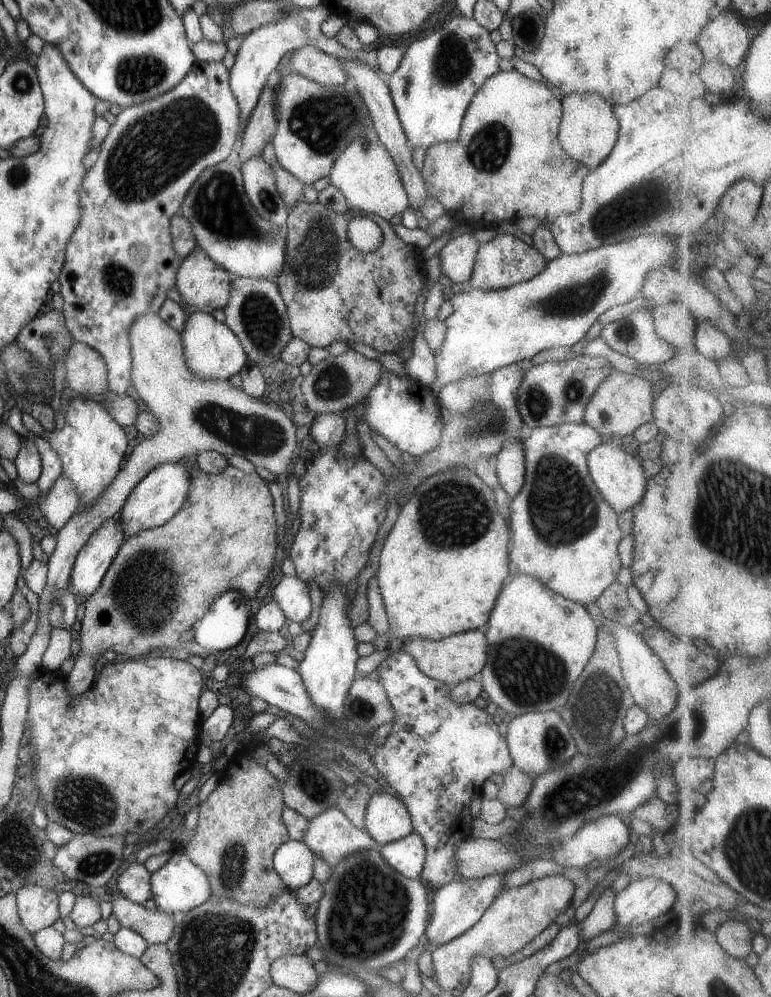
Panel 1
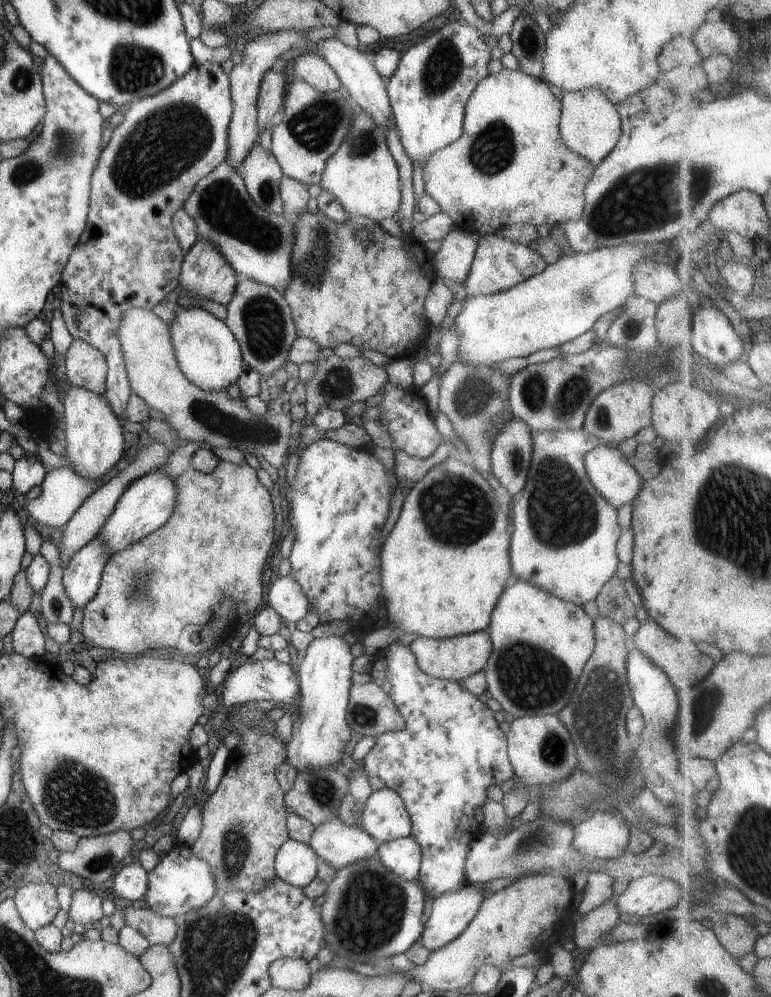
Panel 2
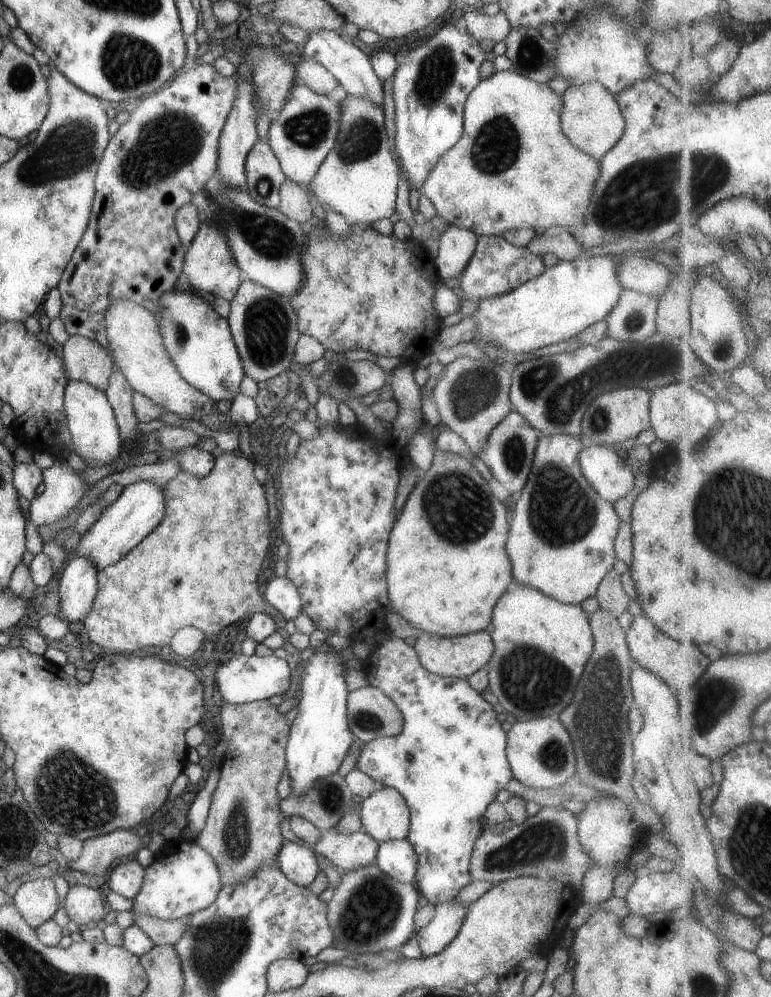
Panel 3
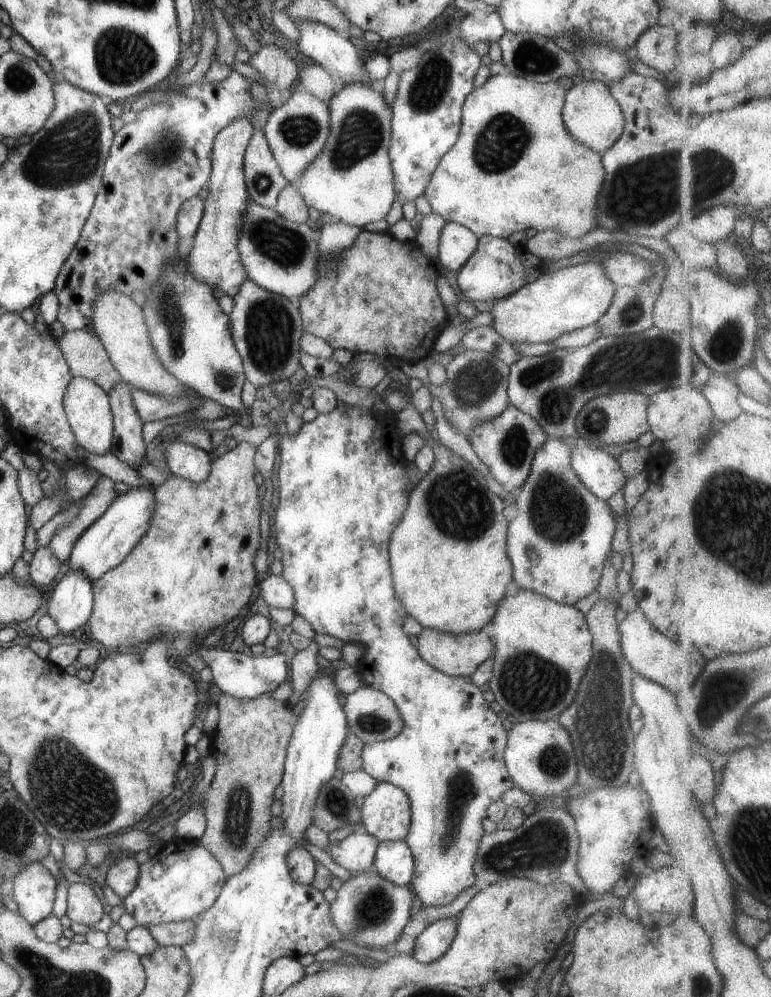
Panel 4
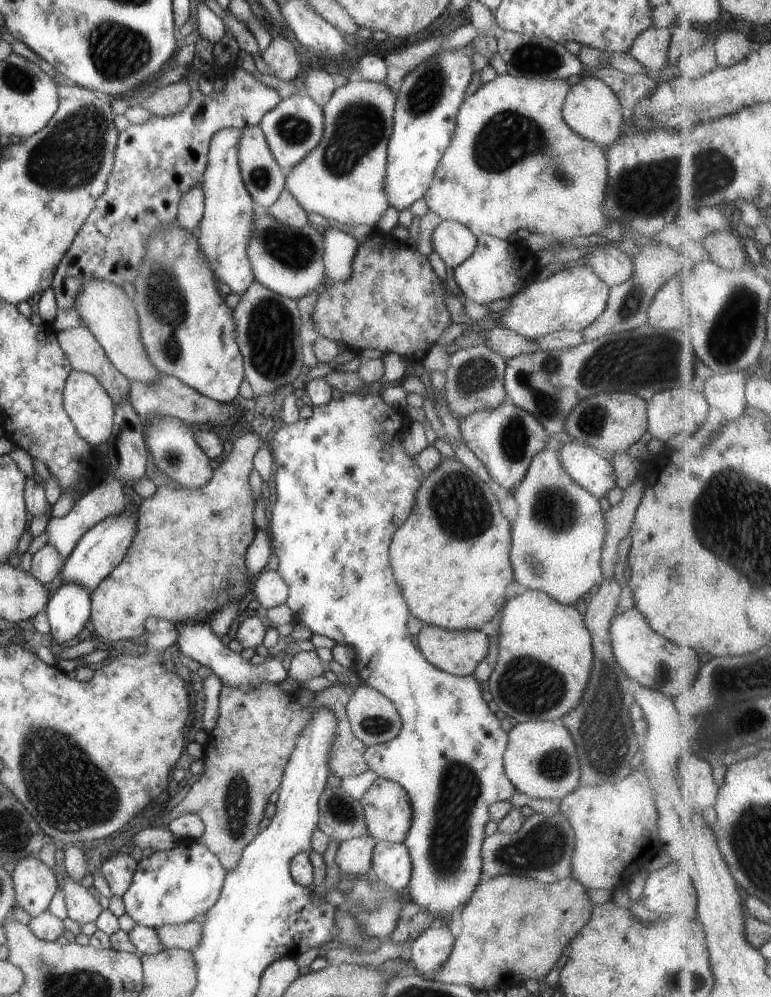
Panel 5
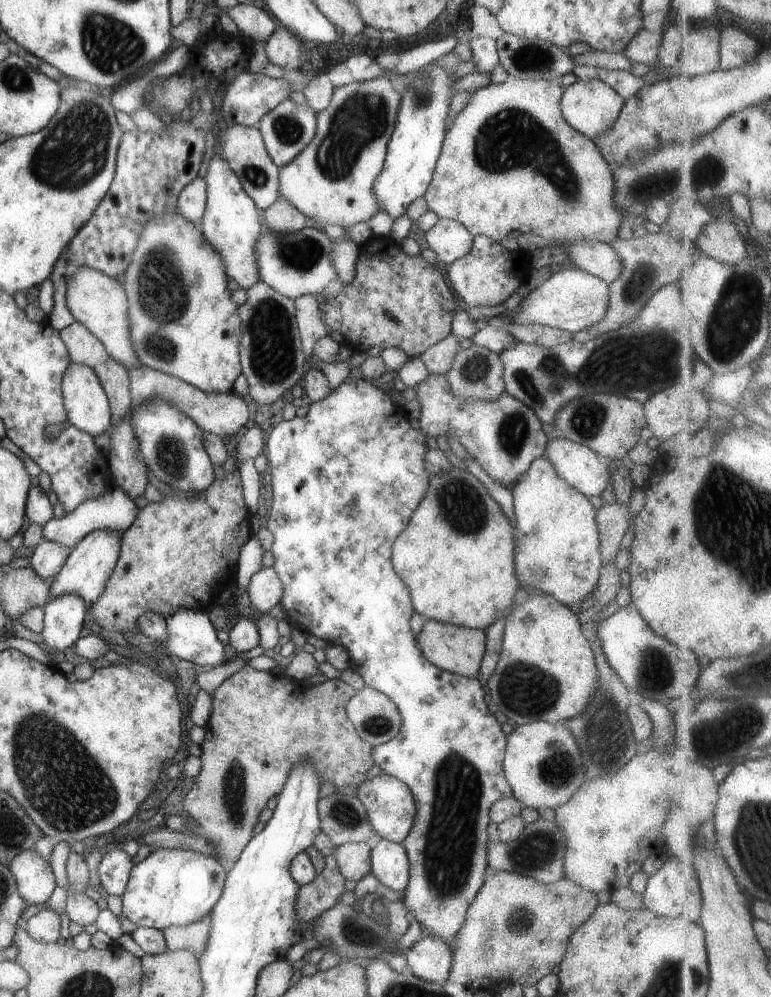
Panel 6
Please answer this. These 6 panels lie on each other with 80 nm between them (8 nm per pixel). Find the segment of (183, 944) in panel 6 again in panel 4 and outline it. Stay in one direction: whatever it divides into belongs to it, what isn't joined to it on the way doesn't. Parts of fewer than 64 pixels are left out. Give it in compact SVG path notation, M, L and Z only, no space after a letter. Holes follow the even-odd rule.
M192 919L161 922L160 924L145 924L145 930L151 934L158 947L181 947L187 944L193 936Z

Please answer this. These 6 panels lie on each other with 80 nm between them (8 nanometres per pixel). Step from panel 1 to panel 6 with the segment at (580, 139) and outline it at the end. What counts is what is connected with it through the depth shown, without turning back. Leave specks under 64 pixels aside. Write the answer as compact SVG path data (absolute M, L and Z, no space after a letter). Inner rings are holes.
M577 79L573 84L563 88L559 101L563 120L572 129L591 140L604 133L613 124L623 103L624 100L610 86L597 79L586 81Z

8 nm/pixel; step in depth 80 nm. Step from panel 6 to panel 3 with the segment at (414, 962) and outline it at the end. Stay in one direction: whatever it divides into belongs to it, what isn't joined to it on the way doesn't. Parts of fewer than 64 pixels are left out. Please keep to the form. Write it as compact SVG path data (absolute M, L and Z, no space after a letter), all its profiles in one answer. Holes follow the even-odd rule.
M455 901L434 906L434 916L417 932L416 938L422 958L428 958L443 951L450 944L463 923L467 907Z

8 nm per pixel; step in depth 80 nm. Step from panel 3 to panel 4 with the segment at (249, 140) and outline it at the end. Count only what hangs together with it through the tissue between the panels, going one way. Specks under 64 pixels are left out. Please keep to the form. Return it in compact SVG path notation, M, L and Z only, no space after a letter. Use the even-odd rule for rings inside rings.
M244 113L239 118L233 118L215 136L211 150L211 172L206 182L209 194L205 198L203 214L193 238L193 248L185 258L187 272L195 280L203 282L212 291L218 288L223 296L229 297L235 296L239 286L248 279L239 262L237 238L241 230L241 214L245 204L250 202L244 182L243 156L253 132L255 129L250 116Z

